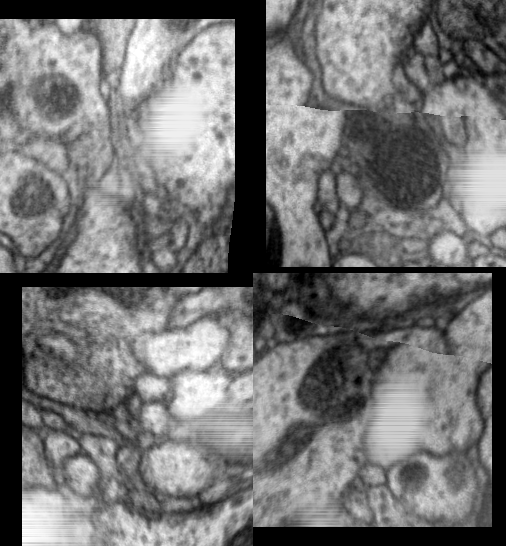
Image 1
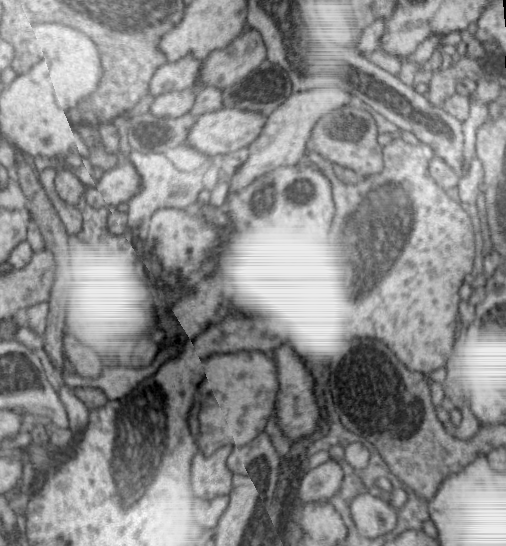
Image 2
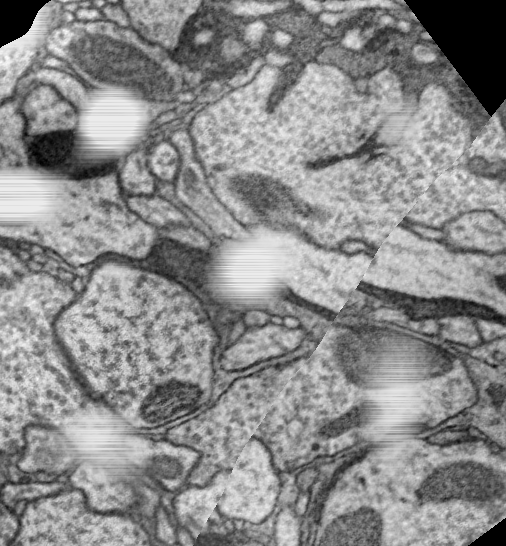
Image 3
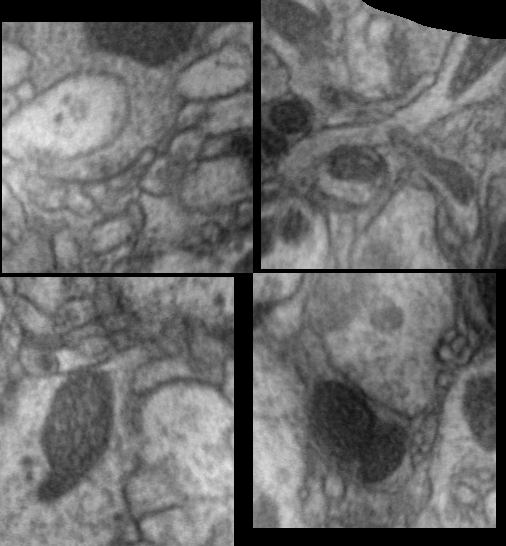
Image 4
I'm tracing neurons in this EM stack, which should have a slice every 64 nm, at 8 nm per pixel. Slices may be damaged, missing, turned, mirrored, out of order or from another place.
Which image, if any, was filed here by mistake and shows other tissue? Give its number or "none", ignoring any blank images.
3

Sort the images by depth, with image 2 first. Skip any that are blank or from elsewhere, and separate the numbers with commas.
2, 4, 1

